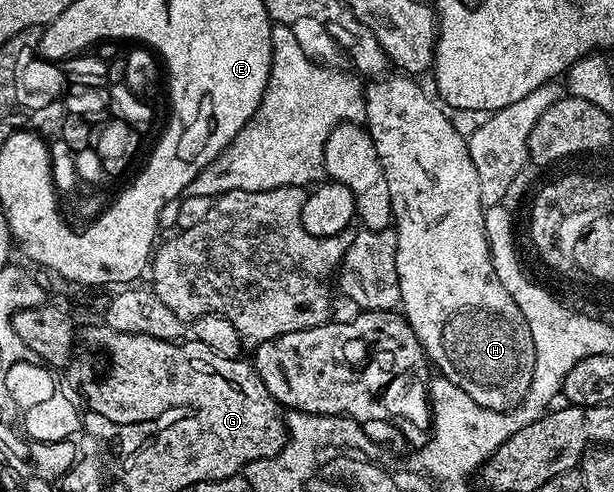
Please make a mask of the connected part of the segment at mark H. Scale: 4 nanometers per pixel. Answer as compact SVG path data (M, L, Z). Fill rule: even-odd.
M380 76L366 87L363 99L365 100L365 129L373 140L373 148L377 148L377 156L381 160L381 172L385 172L385 180L389 183L389 200L391 201L391 217L393 219L393 229L397 236L395 245L395 271L399 277L399 301L401 303L401 313L406 318L408 324L413 328L417 340L423 346L423 353L436 366L438 373L444 378L448 378L461 392L466 392L481 408L490 410L509 410L512 406L518 406L527 397L531 380L533 378L533 368L535 367L535 345L531 339L531 333L527 327L525 316L517 308L517 304L509 292L497 280L497 272L493 268L491 259L491 245L485 232L485 220L483 211L485 209L481 201L481 184L477 184L477 168L473 168L473 160L469 156L467 138L453 123L447 119L448 111L434 97L430 98L416 79L411 76Z

